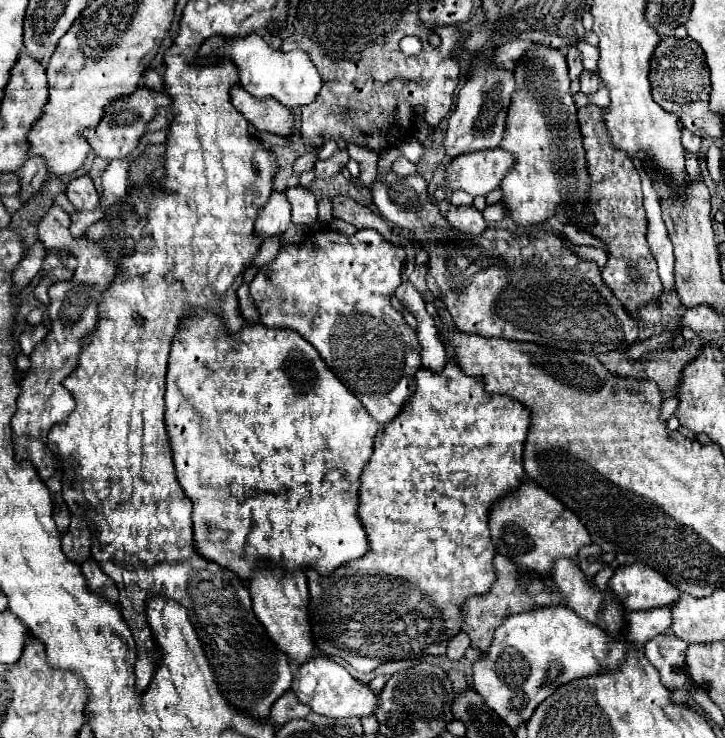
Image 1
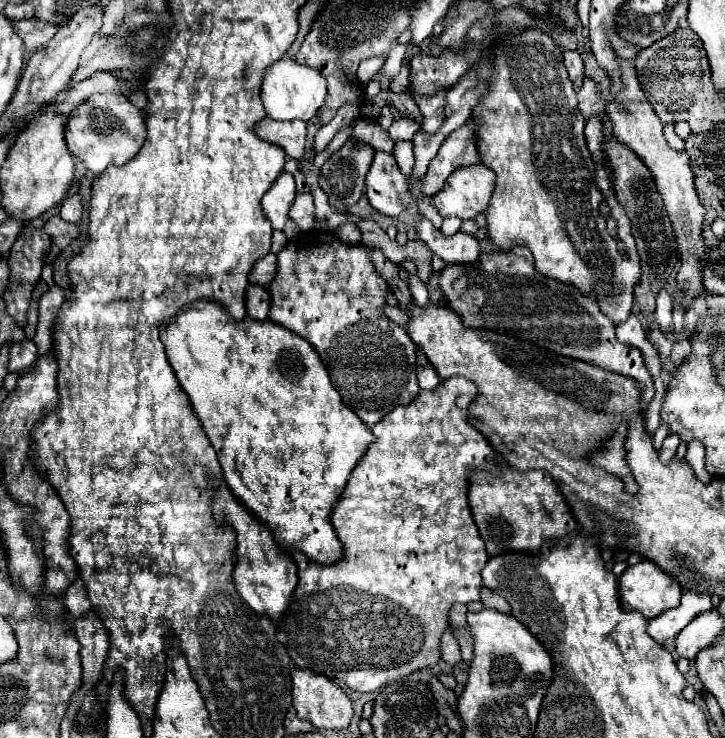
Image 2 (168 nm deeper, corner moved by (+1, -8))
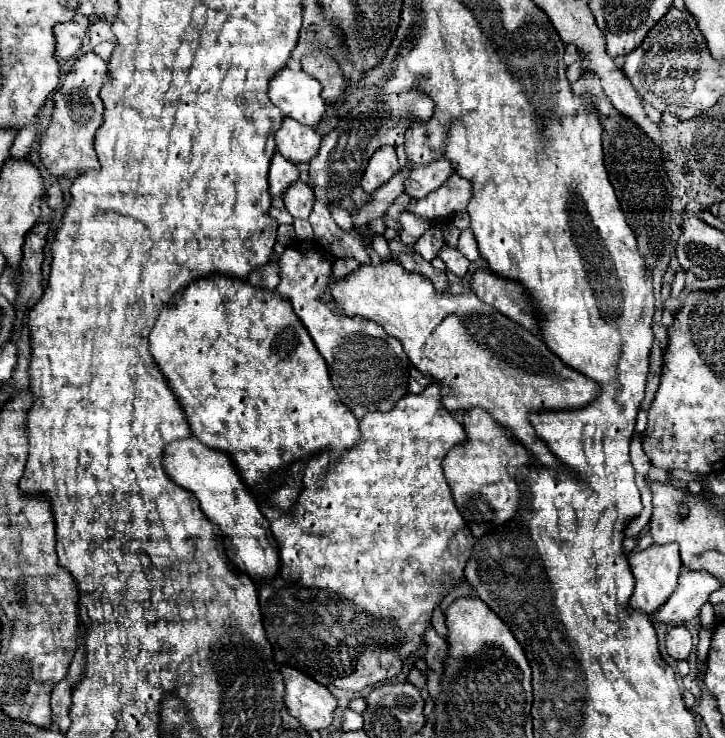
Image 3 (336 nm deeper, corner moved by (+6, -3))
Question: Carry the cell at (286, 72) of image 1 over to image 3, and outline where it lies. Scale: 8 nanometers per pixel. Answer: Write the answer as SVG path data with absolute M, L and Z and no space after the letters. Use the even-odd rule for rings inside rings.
M284 68L270 80L270 102L280 108L284 116L312 128L320 124L326 112L326 102L320 92L320 82L304 70Z

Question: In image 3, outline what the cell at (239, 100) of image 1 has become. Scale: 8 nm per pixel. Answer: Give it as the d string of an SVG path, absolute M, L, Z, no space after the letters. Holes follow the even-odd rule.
M284 118L280 126L280 154L294 164L310 162L322 144L322 134L314 128L306 128L296 120Z

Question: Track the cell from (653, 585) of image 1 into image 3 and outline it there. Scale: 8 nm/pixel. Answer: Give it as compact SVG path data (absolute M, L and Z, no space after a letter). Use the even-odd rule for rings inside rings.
M652 544L646 550L634 548L628 554L628 562L630 562L632 574L636 578L636 588L630 598L630 608L638 608L646 614L658 612L658 608L670 598L670 594L678 586L678 576L682 570L682 560L678 556L678 544L664 544L664 546Z

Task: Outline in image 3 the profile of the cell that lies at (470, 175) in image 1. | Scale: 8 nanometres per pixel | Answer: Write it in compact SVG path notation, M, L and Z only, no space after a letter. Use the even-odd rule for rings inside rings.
M452 174L446 184L442 184L442 188L430 192L430 196L422 198L422 200L412 200L406 206L406 212L418 216L418 218L426 218L428 222L436 220L436 218L450 218L462 210L466 210L468 202L472 196L472 184L470 180Z

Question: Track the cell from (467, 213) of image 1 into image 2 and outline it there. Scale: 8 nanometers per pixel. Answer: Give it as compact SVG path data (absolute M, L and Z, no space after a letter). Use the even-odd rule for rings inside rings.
M425 217L417 223L417 237L429 245L445 263L471 263L479 257L479 239L475 235L457 231L455 235L443 235L431 221L425 225Z

